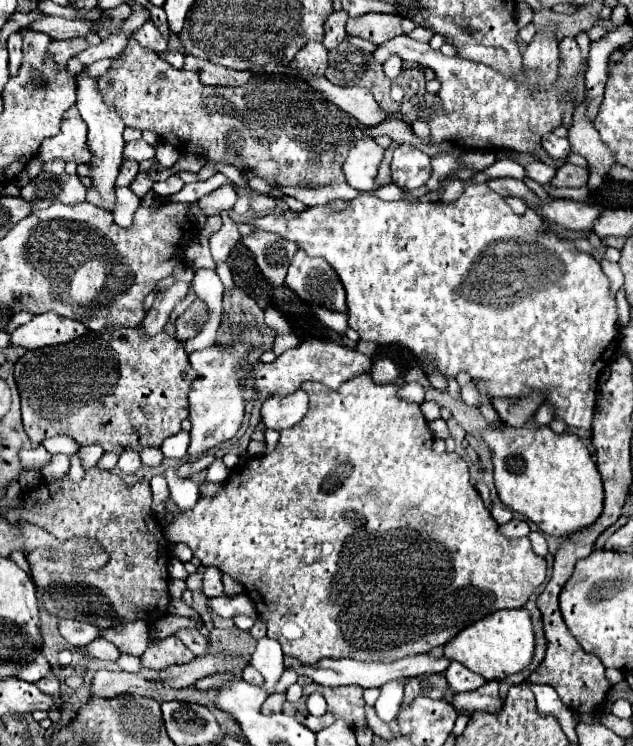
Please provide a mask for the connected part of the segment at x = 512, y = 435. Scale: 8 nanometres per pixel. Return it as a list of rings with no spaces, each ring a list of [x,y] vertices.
[[[532,416],[520,428],[500,422],[498,426],[492,426],[490,430],[482,430],[480,438],[484,440],[484,444],[488,446],[492,454],[494,484],[502,504],[506,504],[514,512],[520,512],[526,520],[534,522],[544,534],[570,536],[572,532],[588,526],[590,522],[596,520],[596,516],[600,516],[602,500],[604,500],[600,472],[596,470],[596,464],[586,444],[576,434],[570,434],[570,432],[556,434],[550,426],[536,426]]]

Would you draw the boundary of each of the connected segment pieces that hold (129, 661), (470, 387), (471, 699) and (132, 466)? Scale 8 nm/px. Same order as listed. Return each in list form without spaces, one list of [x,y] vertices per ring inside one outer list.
[[[121,653],[117,662],[122,671],[129,673],[138,674],[143,669],[141,658],[129,654]]]
[[[472,382],[460,388],[460,396],[462,396],[462,400],[468,402],[470,406],[478,406],[478,392],[476,392],[476,386],[474,386]]]
[[[492,680],[472,692],[454,692],[450,704],[458,712],[462,712],[462,710],[468,710],[468,712],[480,710],[480,712],[490,712],[490,714],[500,712],[502,700],[500,700],[498,686],[499,680]]]
[[[126,450],[126,452],[122,452],[122,458],[120,458],[120,466],[122,466],[122,472],[124,474],[130,474],[130,472],[136,472],[138,468],[140,468],[140,456],[138,456],[138,452],[134,452],[134,450]]]

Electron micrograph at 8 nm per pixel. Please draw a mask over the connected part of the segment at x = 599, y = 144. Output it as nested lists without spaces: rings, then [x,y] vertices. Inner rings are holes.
[[[584,100],[574,110],[574,124],[568,130],[570,146],[576,154],[584,156],[588,162],[589,178],[588,188],[598,188],[604,180],[604,174],[616,164],[614,152],[602,142],[598,130],[594,128],[594,122],[586,116],[588,100]]]

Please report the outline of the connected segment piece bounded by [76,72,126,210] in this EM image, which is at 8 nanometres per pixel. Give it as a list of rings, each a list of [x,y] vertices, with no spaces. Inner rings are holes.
[[[80,72],[78,76],[78,110],[82,120],[88,126],[88,148],[94,154],[94,160],[90,160],[90,168],[92,168],[92,186],[102,194],[104,198],[104,208],[112,210],[114,204],[114,182],[118,176],[118,168],[122,164],[122,150],[124,150],[124,140],[122,140],[122,132],[124,132],[124,122],[118,114],[118,110],[112,104],[106,104],[104,94],[98,88],[98,78],[90,76],[88,72]]]

